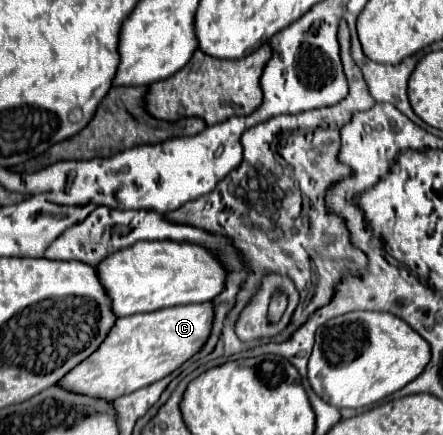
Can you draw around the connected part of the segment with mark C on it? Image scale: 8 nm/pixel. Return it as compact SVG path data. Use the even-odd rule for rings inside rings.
M196 303L196 305L178 305L168 309L158 309L152 313L140 313L122 317L116 321L116 325L110 329L108 337L104 339L104 345L88 357L88 361L82 361L72 369L72 373L64 375L64 381L58 381L58 385L64 385L66 389L72 389L74 393L84 393L90 397L106 397L106 401L118 399L126 393L132 393L136 389L142 389L168 373L172 373L176 367L180 367L186 359L190 359L208 339L212 327L212 305L210 303Z

